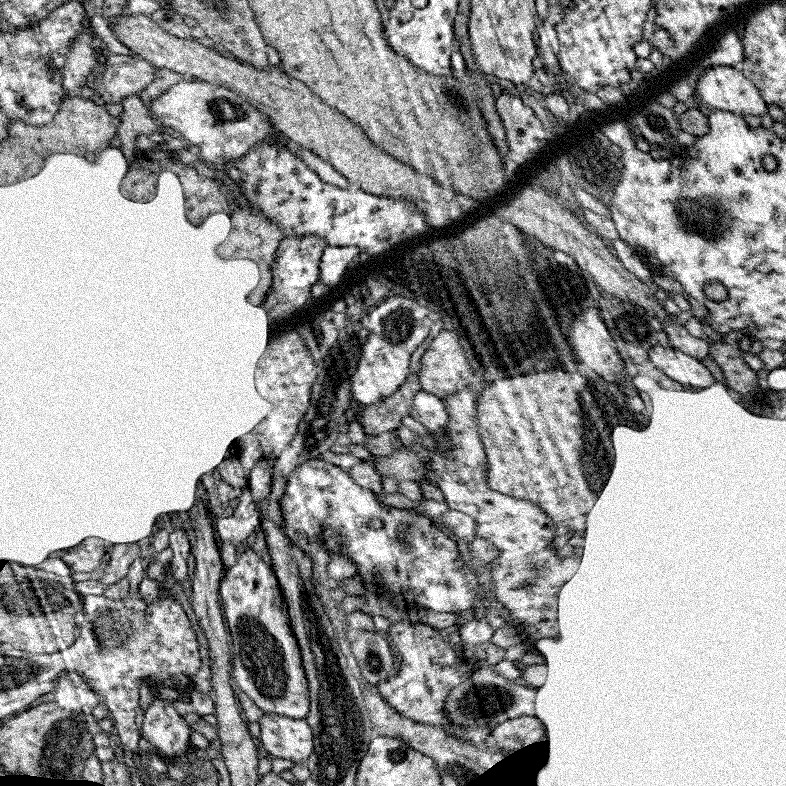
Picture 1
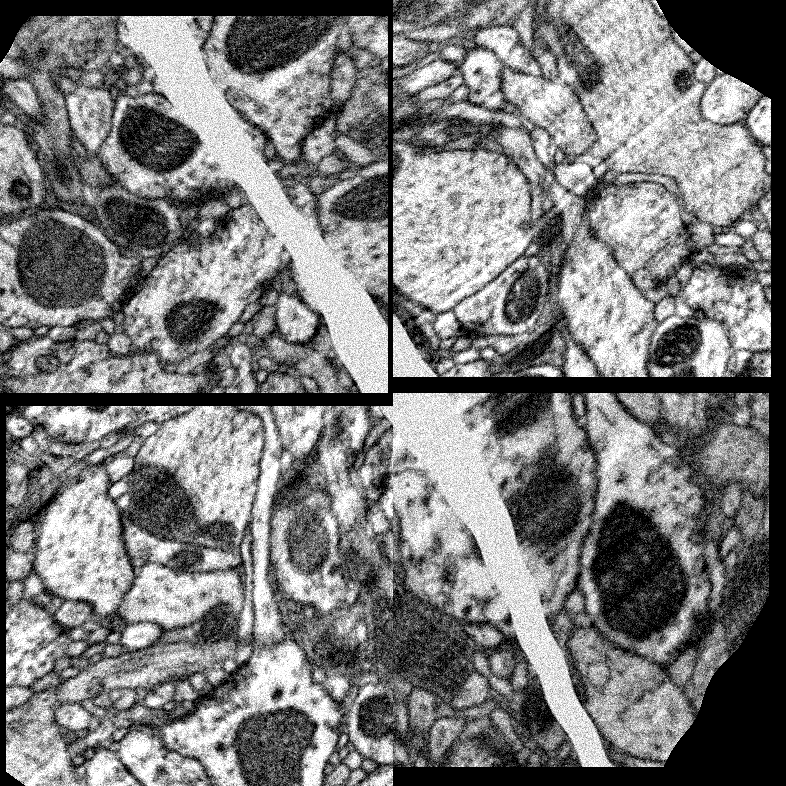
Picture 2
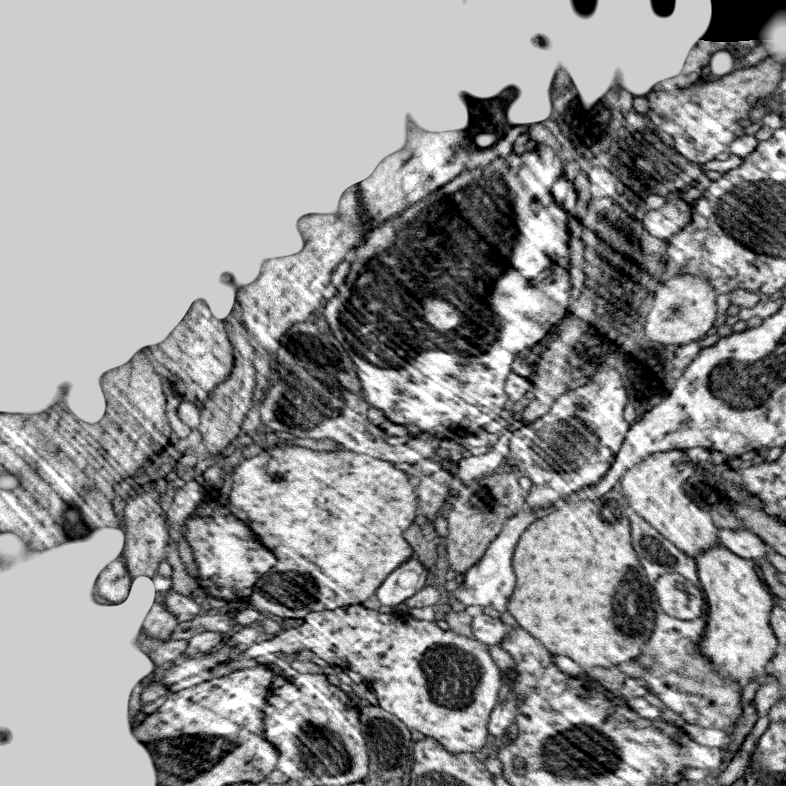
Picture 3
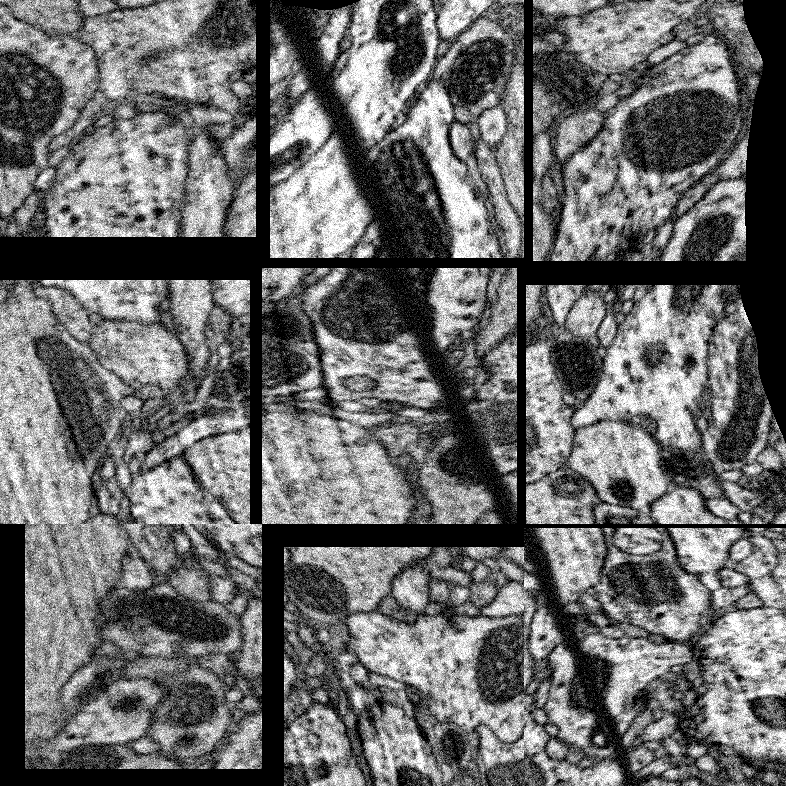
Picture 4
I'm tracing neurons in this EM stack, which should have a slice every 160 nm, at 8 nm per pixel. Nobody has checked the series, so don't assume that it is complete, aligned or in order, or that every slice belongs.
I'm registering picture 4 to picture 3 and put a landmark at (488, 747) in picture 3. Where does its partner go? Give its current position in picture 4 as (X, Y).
(525, 693)

